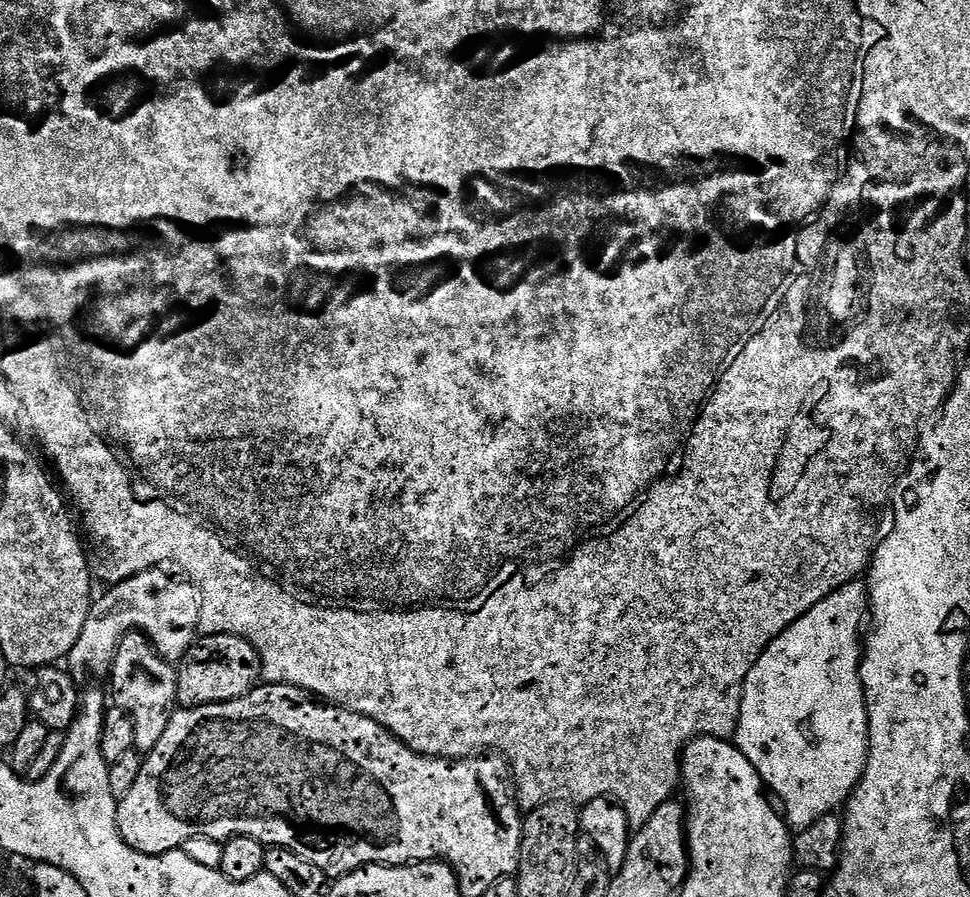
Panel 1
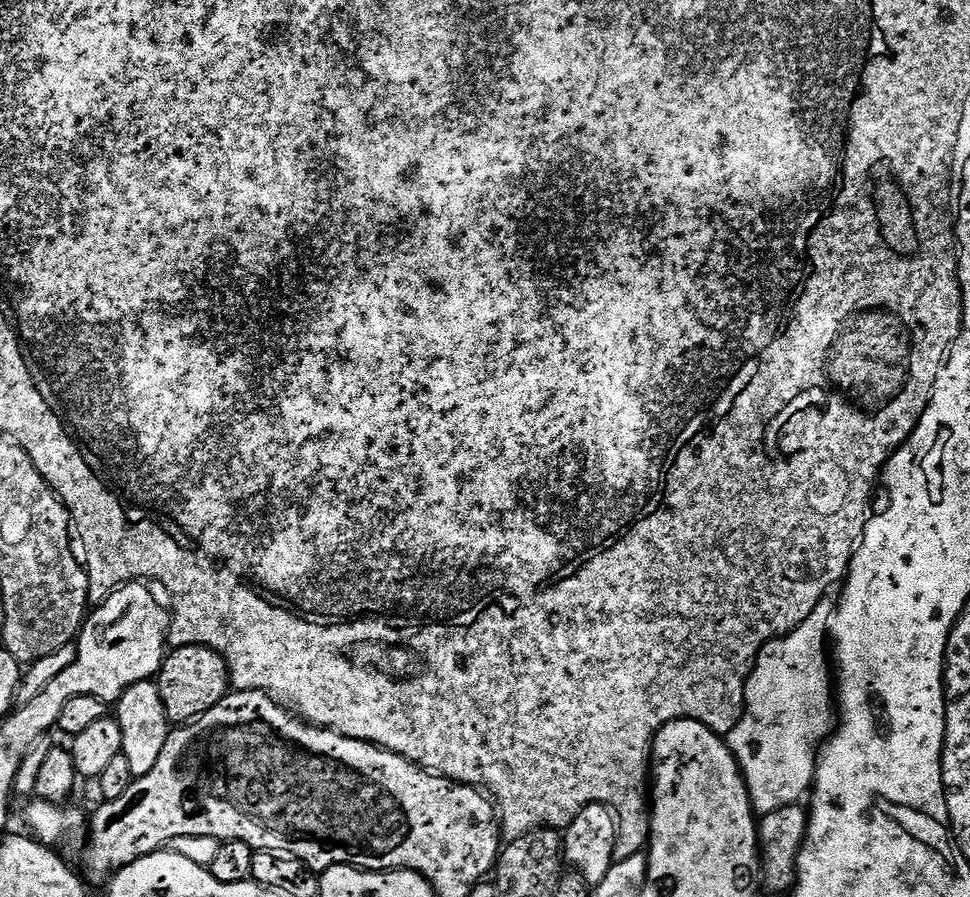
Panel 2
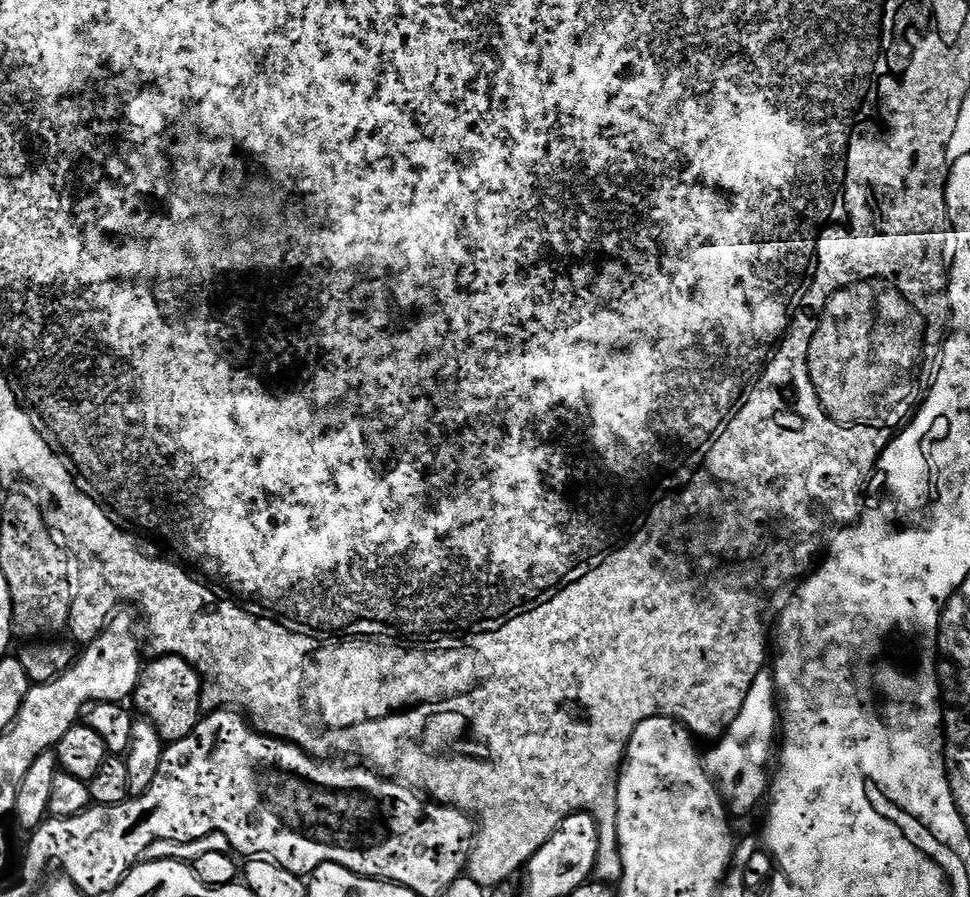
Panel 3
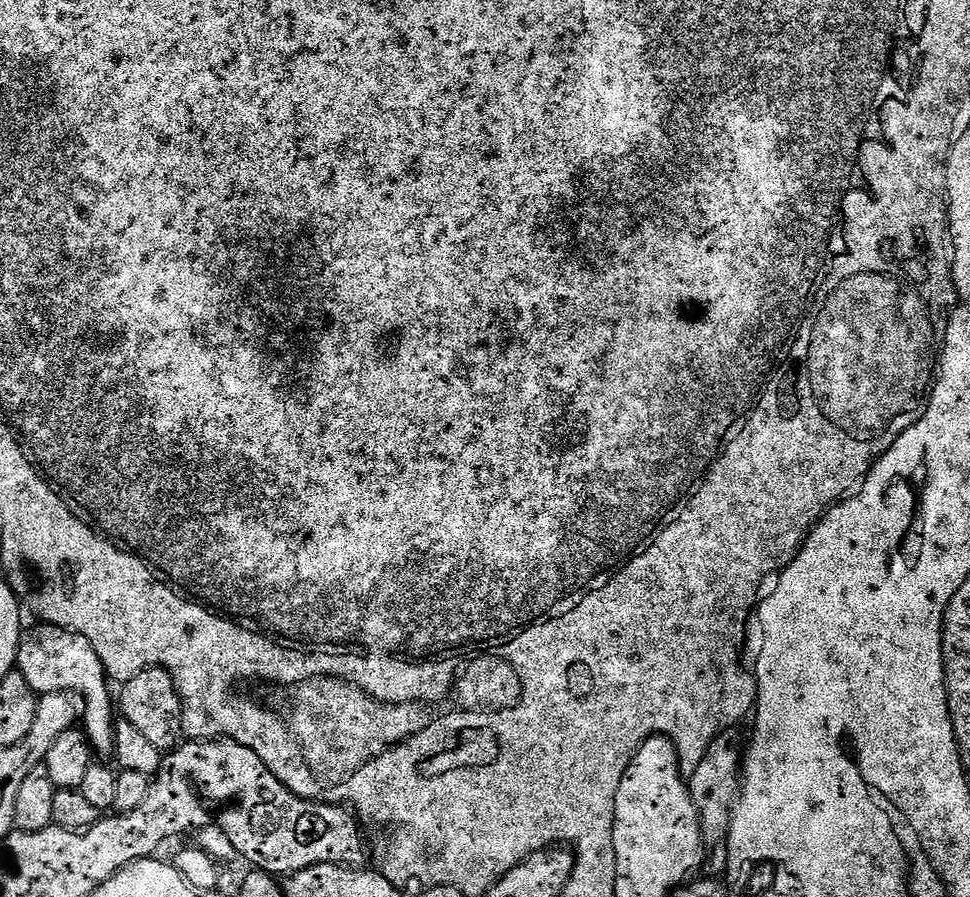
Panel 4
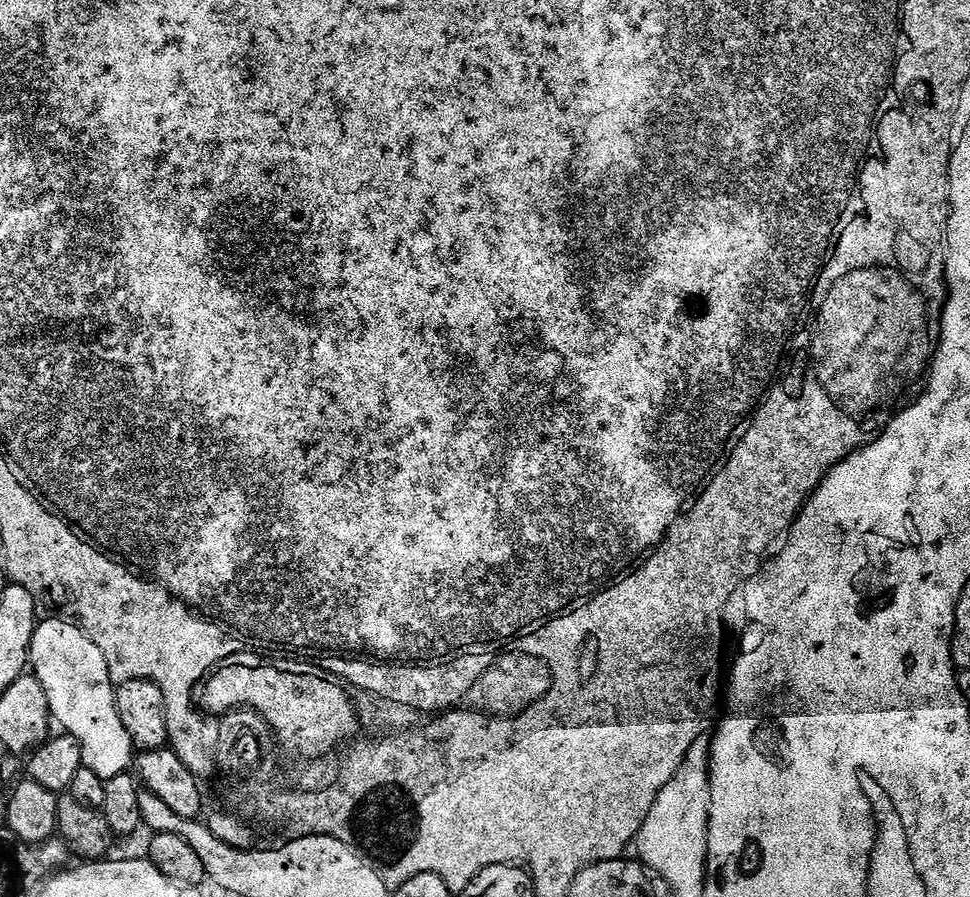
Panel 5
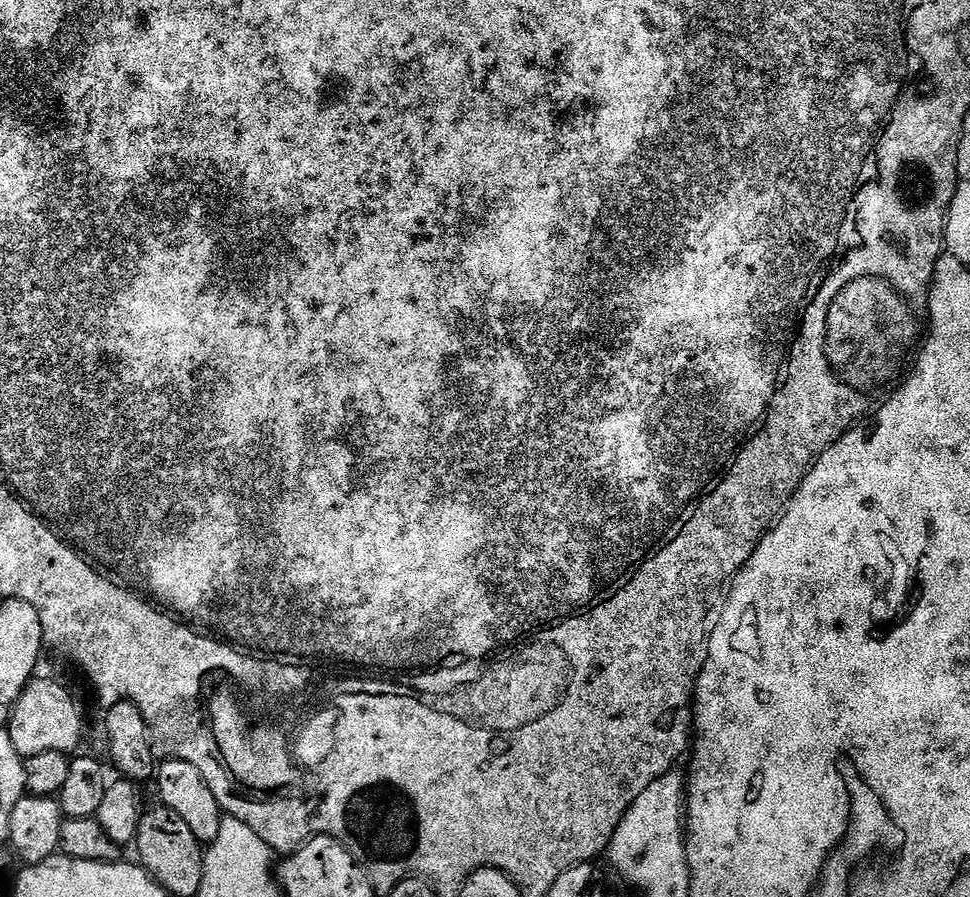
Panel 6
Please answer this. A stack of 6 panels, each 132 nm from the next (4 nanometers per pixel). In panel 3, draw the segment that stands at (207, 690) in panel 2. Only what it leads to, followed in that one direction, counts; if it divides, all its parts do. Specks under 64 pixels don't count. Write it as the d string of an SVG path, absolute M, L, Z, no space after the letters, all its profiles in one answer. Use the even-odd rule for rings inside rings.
M158 656L141 667L138 686L134 693L135 711L148 720L158 730L165 745L186 738L202 719L202 701L200 698L201 679L195 666L180 656Z

